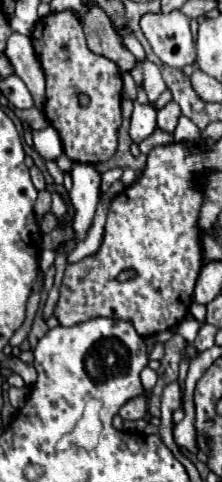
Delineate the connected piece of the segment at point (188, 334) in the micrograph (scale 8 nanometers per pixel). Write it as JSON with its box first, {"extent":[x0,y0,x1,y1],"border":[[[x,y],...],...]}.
{"extent":[178,319,200,341],"border":[[[184,319],[182,323],[180,323],[180,327],[178,327],[178,333],[186,339],[186,341],[194,341],[194,337],[196,337],[196,333],[198,333],[198,329],[200,329],[200,323],[196,321],[196,319]]]}

